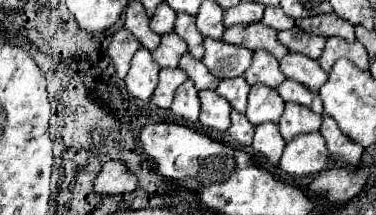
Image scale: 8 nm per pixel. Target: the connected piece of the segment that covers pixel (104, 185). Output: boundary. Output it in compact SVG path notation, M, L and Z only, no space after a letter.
M108 161L94 179L96 195L120 195L136 191L138 179L126 169L122 161Z

